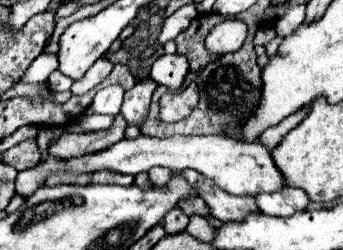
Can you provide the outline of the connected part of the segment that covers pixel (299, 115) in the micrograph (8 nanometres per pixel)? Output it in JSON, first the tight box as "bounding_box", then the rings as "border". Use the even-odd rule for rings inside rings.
{"bounding_box":[260,107,310,151],"border":[[[302,107],[302,109],[298,109],[296,113],[284,117],[278,125],[268,127],[268,129],[260,135],[260,143],[262,143],[268,151],[276,149],[276,147],[280,145],[280,141],[284,139],[284,135],[286,135],[290,129],[294,129],[294,127],[308,115],[308,109],[310,109],[310,107]]]}

